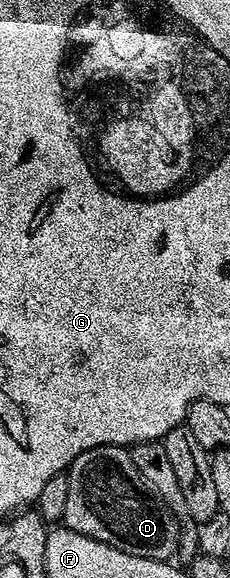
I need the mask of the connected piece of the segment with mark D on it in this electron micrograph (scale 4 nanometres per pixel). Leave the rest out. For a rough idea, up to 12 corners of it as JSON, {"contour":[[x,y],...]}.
{"contour":[[123,445],[67,470],[63,528],[155,561],[177,518]]}

